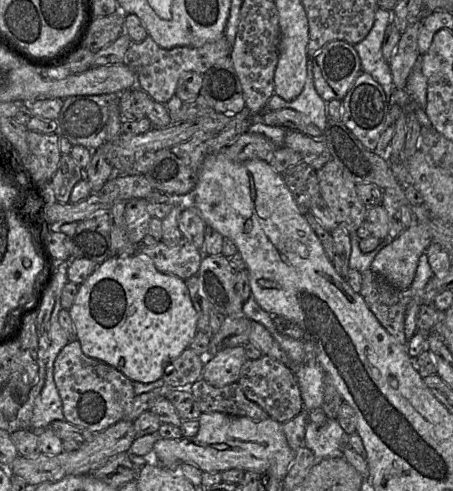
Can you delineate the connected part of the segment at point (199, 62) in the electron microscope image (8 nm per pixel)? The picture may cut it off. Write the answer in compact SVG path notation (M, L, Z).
M150 36L141 42L132 42L123 63L136 76L136 86L145 91L154 101L166 104L175 95L182 73L191 71L204 74L216 62L230 55L232 46L225 36L208 42L201 47L176 46L170 49L160 47Z

